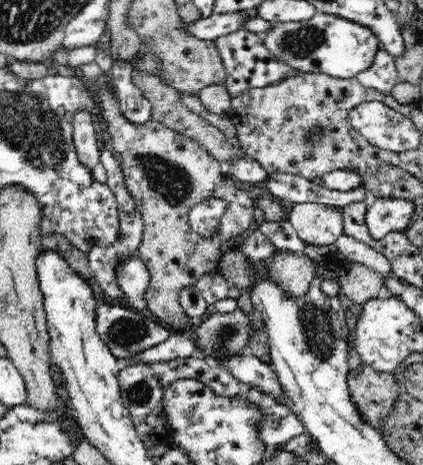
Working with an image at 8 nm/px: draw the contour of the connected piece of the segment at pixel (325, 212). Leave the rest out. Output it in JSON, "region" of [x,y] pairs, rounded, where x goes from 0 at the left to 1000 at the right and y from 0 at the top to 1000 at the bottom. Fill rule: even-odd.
{"region":[[[700,437],[683,460],[704,510],[726,525],[780,527],[811,503],[809,456],[761,437]]]}

